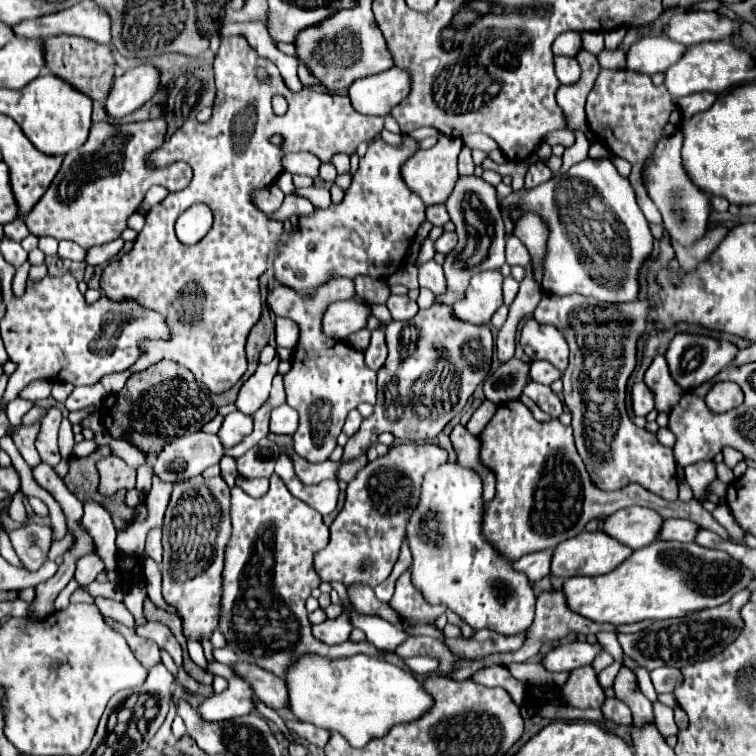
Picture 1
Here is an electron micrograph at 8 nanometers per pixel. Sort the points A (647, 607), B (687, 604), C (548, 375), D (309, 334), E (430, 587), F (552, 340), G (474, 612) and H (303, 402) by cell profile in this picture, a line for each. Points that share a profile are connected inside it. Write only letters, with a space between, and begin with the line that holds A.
A B
C
D H
E G
F

